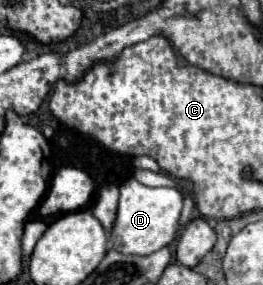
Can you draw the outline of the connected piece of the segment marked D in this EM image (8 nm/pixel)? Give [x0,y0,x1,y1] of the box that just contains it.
[110,178,182,256]

